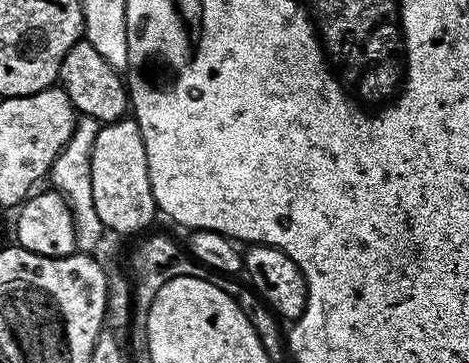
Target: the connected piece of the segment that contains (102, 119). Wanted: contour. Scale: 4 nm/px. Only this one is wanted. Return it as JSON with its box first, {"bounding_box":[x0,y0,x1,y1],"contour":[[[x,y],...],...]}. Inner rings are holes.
{"bounding_box":[58,40,131,124],"contour":[[[79,40],[68,48],[68,56],[60,64],[58,82],[72,100],[75,111],[99,124],[116,122],[127,117],[131,109],[127,83],[123,75],[114,71],[114,66],[105,58],[103,51],[88,41]]]}

